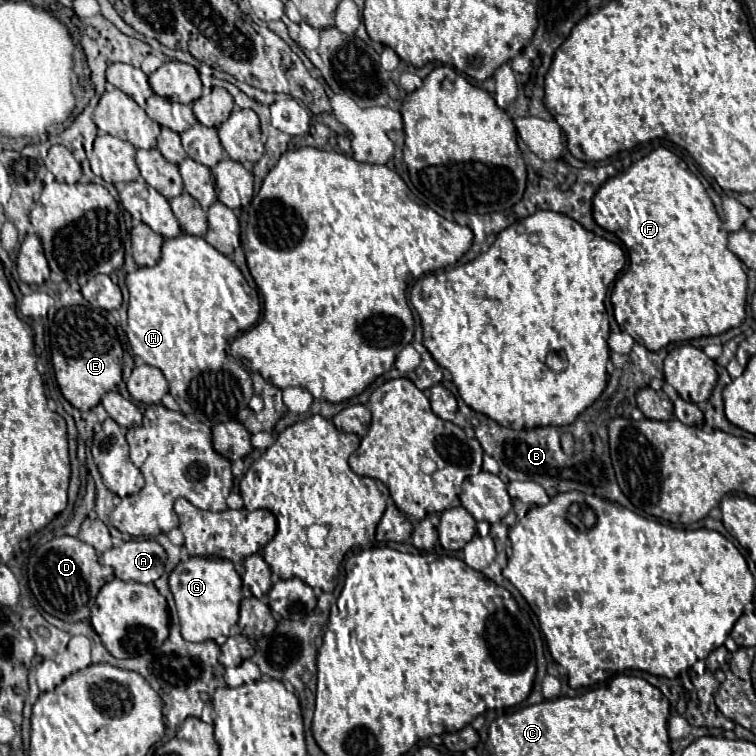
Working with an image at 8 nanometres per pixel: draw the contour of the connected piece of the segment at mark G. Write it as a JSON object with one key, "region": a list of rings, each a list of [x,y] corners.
{"region":[[[190,556],[170,572],[168,584],[173,596],[173,601],[168,602],[170,619],[180,618],[184,640],[216,640],[218,636],[228,636],[230,626],[238,622],[242,580],[230,560],[220,556]]]}

